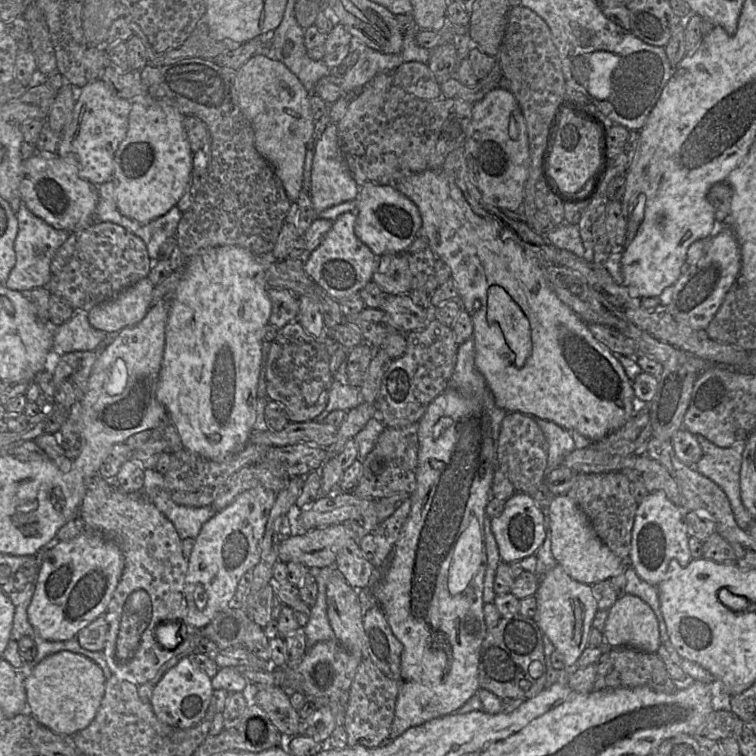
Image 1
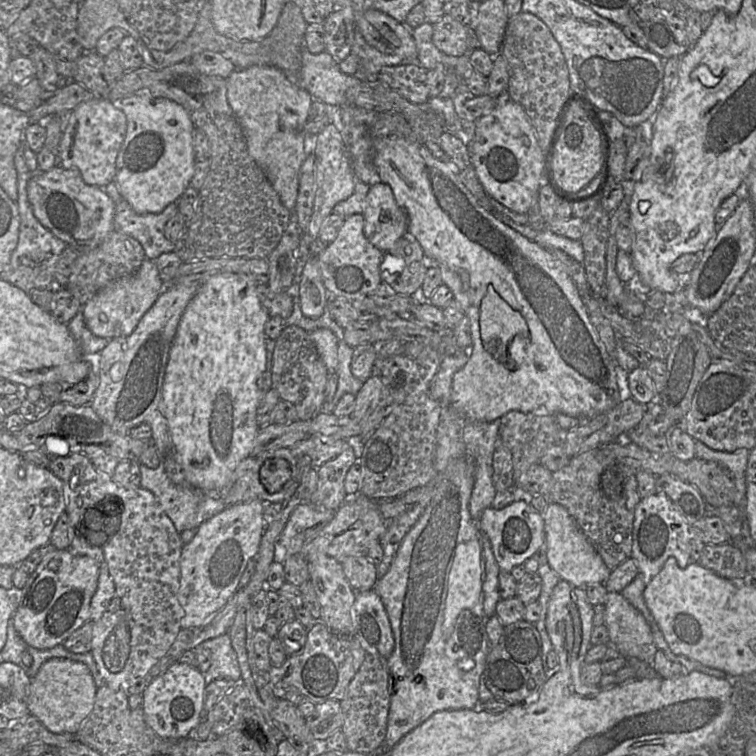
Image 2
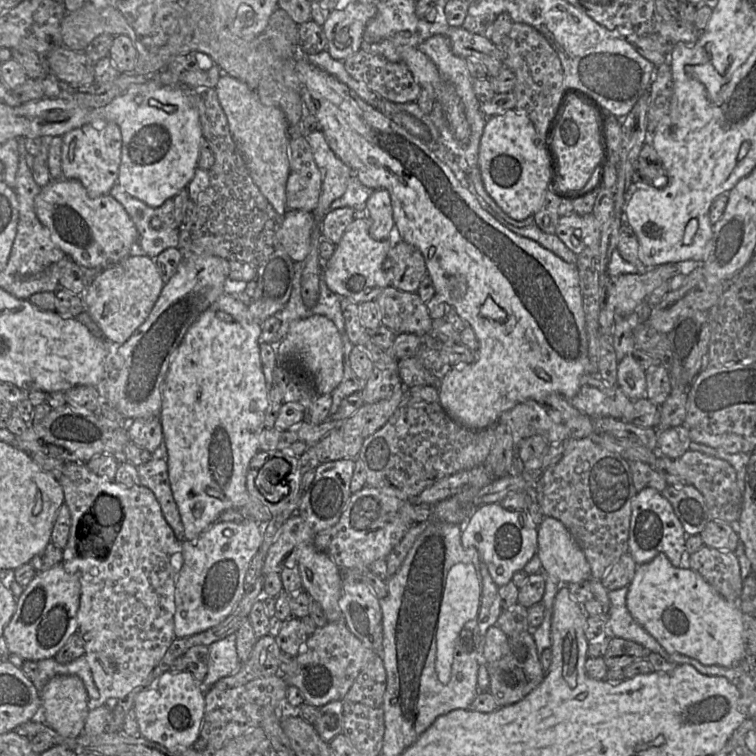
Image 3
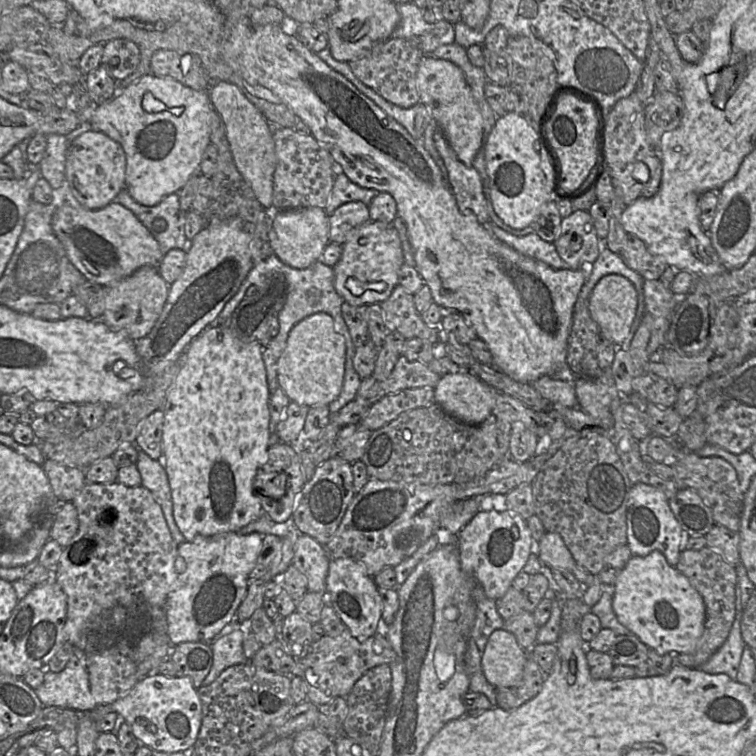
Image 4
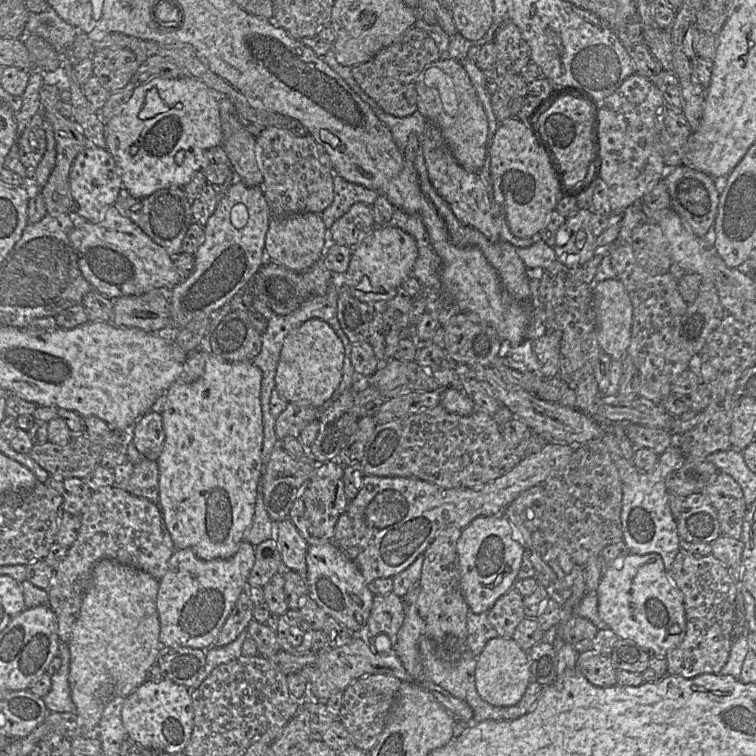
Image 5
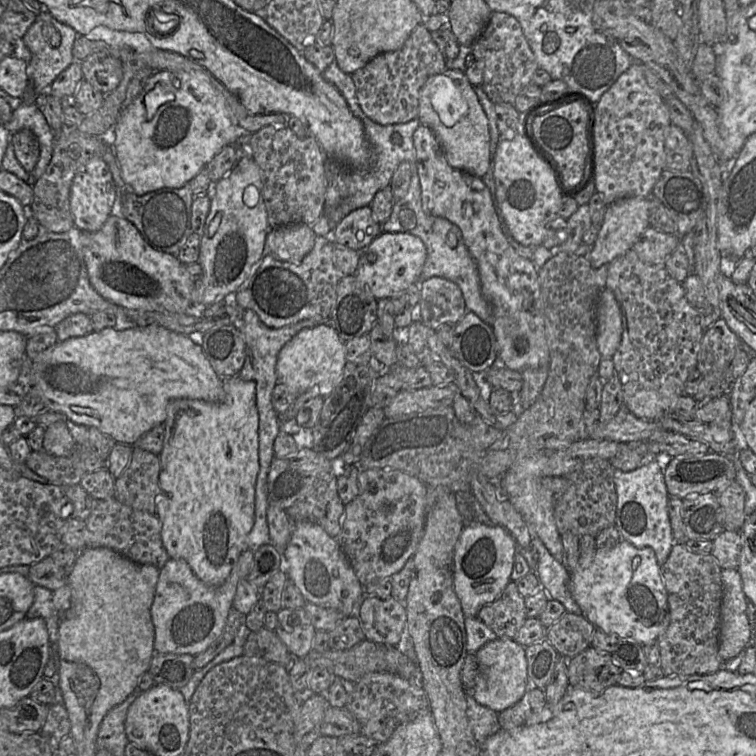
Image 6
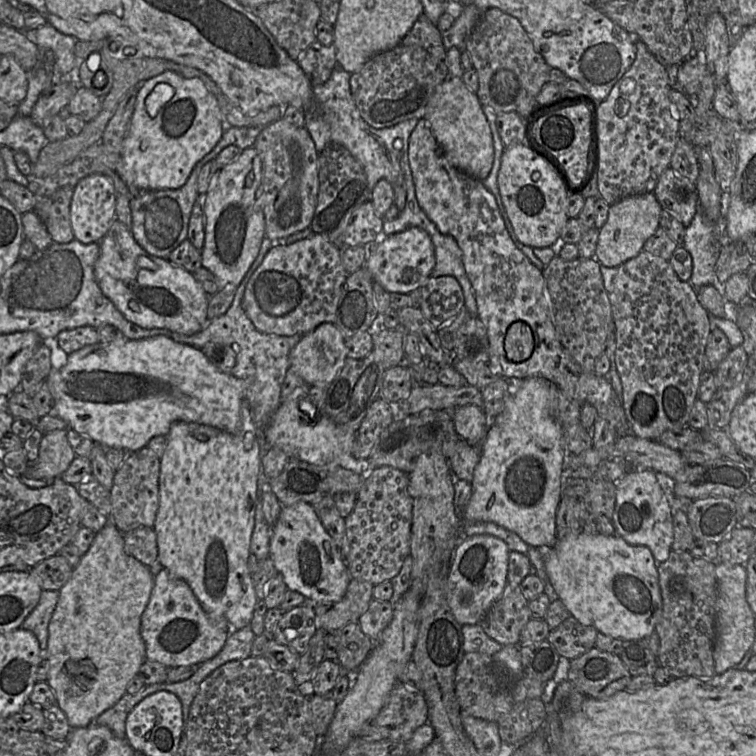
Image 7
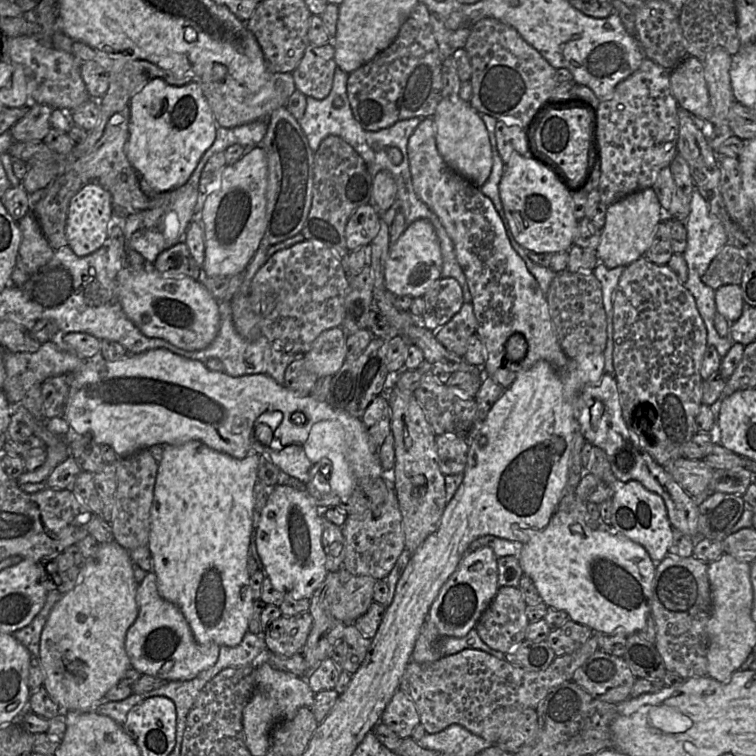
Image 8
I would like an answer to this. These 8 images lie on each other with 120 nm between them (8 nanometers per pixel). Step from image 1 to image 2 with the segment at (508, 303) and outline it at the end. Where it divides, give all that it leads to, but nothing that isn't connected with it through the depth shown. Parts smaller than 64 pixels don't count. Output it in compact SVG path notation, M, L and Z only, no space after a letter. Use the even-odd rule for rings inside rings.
M489 284L481 301L479 322L481 337L490 347L498 347L494 355L506 366L507 345L516 335L528 335L525 319Z

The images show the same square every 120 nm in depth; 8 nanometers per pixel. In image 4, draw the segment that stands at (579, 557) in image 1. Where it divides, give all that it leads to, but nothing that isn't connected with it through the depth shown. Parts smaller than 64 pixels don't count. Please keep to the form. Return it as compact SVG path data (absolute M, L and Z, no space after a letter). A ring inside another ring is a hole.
M546 531L540 541L535 543L535 549L542 565L550 569L564 569L572 572L577 565L558 533Z

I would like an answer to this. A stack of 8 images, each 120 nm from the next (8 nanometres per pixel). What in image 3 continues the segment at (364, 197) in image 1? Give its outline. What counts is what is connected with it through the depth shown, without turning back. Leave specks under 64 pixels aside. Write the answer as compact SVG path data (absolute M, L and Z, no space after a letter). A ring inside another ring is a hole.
M386 189L373 190L366 202L366 216L371 220L370 236L378 241L393 238L396 232L390 193Z

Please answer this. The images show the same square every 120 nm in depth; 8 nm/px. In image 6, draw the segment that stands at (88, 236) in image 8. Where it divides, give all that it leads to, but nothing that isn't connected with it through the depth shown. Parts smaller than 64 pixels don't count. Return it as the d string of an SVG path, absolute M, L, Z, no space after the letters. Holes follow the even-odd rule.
M101 157L91 158L76 172L70 187L70 211L74 226L93 233L99 230L115 208L116 186L107 163Z

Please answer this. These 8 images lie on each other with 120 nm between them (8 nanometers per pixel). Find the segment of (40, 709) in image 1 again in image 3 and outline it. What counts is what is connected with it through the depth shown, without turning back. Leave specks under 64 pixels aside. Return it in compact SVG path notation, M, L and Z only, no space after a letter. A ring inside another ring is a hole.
M57 675L40 692L39 718L63 737L75 738L84 729L89 697L82 680L75 675Z

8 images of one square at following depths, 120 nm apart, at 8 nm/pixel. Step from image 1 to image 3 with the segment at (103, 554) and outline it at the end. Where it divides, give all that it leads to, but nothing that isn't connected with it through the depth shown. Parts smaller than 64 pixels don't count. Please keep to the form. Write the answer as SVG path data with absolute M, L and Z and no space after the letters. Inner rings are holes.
M62 564L38 572L17 599L16 611L4 629L3 640L9 654L24 661L53 658L78 631L80 591L78 576L66 572Z

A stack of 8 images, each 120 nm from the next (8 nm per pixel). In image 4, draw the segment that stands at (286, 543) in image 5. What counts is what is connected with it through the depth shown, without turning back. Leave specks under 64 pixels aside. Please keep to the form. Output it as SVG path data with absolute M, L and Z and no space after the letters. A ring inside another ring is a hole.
M299 534L293 545L293 552L292 565L305 576L307 590L324 595L331 559L326 548L312 537Z

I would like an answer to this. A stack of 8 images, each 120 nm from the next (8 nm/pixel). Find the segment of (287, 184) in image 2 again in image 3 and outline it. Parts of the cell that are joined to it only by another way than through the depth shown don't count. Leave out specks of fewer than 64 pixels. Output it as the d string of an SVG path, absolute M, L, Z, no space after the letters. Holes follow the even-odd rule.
M222 74L215 90L231 135L253 182L274 210L284 215L287 211L286 183L290 172L289 124L284 113L277 106L264 105L255 91L230 75Z

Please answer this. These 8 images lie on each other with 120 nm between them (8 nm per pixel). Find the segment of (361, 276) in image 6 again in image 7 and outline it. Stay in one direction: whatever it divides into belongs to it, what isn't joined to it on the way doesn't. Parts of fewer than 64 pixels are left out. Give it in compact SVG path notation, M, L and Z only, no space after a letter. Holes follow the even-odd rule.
M411 227L402 232L383 235L370 245L364 267L370 272L373 281L387 292L410 294L427 283L435 262L435 249L430 235L419 227Z

